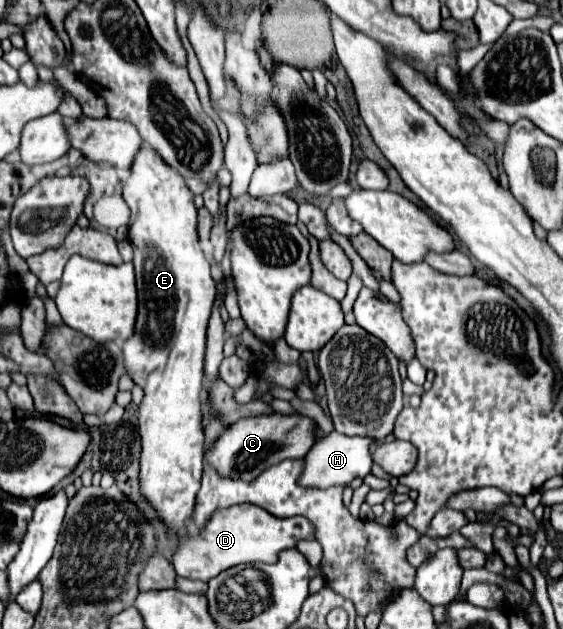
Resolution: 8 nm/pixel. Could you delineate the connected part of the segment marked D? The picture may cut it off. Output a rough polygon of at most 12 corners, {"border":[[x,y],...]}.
{"border":[[256,504],[214,512],[172,556],[178,576],[208,582],[238,564],[274,562],[314,540],[302,516]]}

